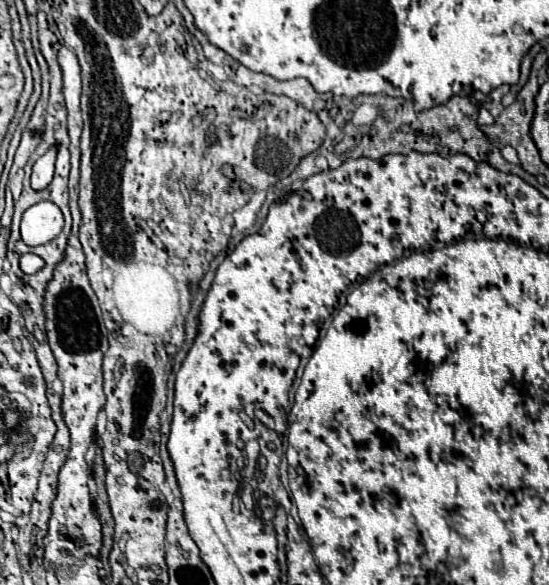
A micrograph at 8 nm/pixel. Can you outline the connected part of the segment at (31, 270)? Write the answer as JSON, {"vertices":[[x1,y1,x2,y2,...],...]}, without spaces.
{"vertices":[[21,254,21,258,19,258,19,266,21,266,21,270,25,272,25,274,35,274,41,266,43,266,43,260,39,258,39,256,35,256,35,254]]}

